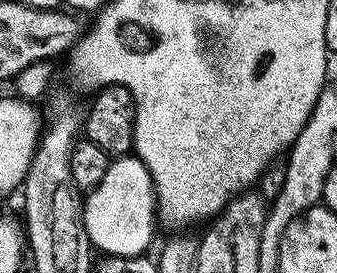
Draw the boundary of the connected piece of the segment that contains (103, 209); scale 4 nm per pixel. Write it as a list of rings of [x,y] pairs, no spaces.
[[[121,155],[110,160],[107,175],[91,190],[83,201],[81,210],[85,220],[85,230],[89,244],[94,250],[102,249],[102,254],[111,257],[139,257],[146,252],[145,248],[153,241],[153,228],[158,228],[157,199],[153,191],[153,180],[147,167],[135,155]]]

